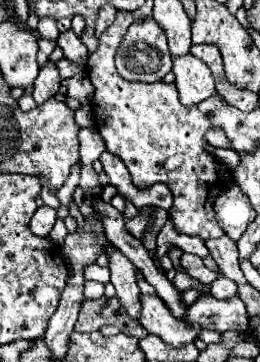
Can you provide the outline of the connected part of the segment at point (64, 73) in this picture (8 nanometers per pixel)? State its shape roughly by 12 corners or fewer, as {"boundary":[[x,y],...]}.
{"boundary":[[60,59],[58,71],[62,79],[68,79],[72,75],[82,71],[80,65]]}

